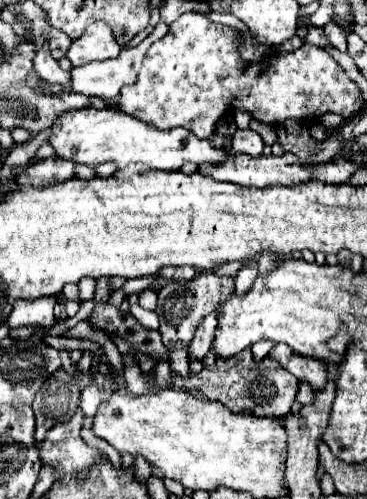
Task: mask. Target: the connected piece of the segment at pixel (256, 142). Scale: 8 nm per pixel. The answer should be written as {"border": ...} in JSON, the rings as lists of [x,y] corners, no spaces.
{"border":[[[236,129],[236,133],[232,135],[232,151],[234,153],[246,153],[252,157],[262,155],[262,137],[250,129]]]}

